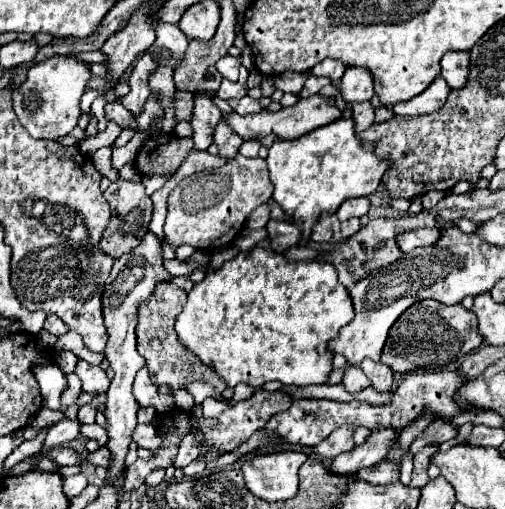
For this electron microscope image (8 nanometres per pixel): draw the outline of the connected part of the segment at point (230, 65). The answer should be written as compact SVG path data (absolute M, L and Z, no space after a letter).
M224 55L218 63L216 63L216 69L220 71L220 75L228 81L238 81L238 69L240 69L240 59L236 57L230 57L230 55Z

